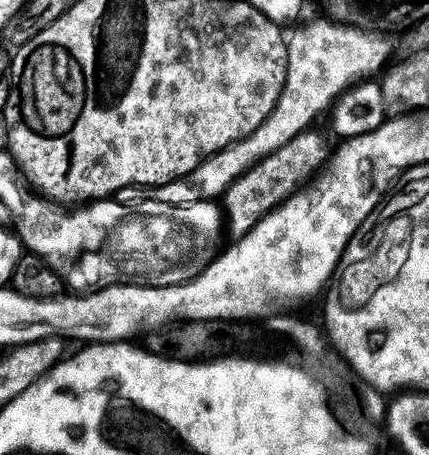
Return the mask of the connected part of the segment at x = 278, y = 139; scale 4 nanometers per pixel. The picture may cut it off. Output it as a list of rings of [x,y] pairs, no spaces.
[[[333,20],[314,21],[311,25],[306,25],[303,29],[298,29],[288,37],[290,47],[290,62],[288,63],[288,75],[286,76],[286,86],[280,95],[280,99],[276,103],[276,107],[272,111],[272,115],[268,115],[268,119],[262,124],[258,130],[252,135],[248,135],[242,141],[230,145],[224,151],[220,151],[220,169],[214,167],[200,166],[200,171],[196,171],[196,175],[187,175],[180,177],[177,181],[168,183],[167,185],[159,185],[153,189],[150,187],[135,187],[133,189],[121,189],[116,194],[119,202],[125,203],[127,206],[134,207],[137,201],[150,201],[154,197],[154,201],[158,207],[181,207],[183,205],[195,205],[201,201],[217,202],[219,199],[225,198],[228,190],[241,179],[240,171],[248,172],[253,165],[258,165],[268,155],[272,155],[276,151],[280,151],[280,147],[284,147],[292,141],[298,141],[301,133],[321,115],[322,112],[329,110],[331,106],[337,102],[338,98],[351,88],[355,83],[365,82],[372,73],[378,72],[390,57],[390,45],[385,36],[377,33],[364,33],[360,29],[352,29],[344,25],[335,23]]]

